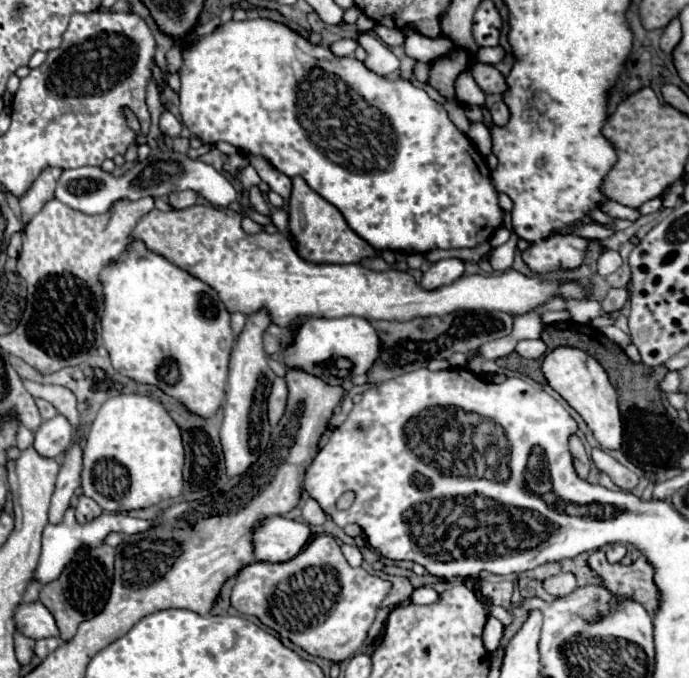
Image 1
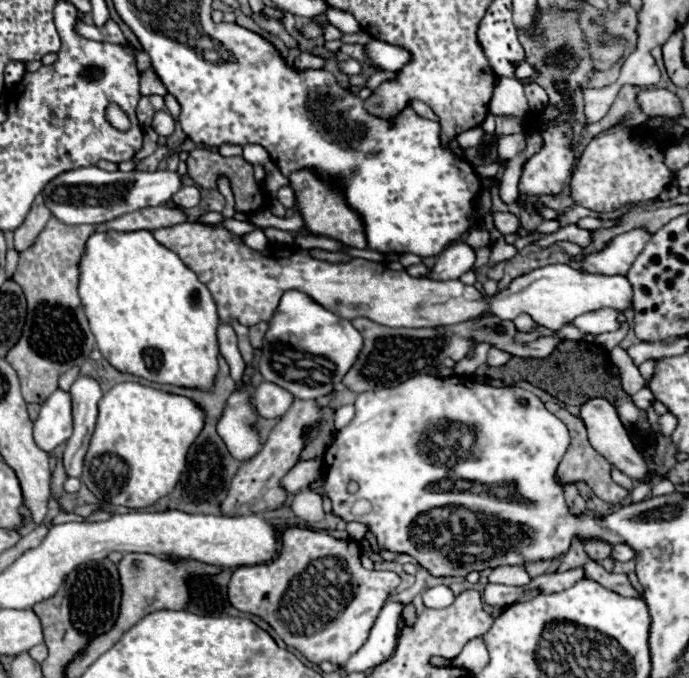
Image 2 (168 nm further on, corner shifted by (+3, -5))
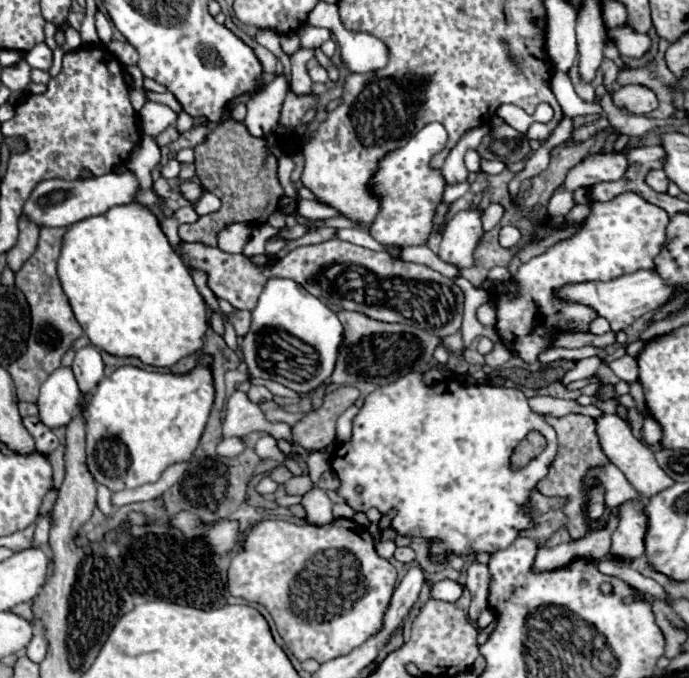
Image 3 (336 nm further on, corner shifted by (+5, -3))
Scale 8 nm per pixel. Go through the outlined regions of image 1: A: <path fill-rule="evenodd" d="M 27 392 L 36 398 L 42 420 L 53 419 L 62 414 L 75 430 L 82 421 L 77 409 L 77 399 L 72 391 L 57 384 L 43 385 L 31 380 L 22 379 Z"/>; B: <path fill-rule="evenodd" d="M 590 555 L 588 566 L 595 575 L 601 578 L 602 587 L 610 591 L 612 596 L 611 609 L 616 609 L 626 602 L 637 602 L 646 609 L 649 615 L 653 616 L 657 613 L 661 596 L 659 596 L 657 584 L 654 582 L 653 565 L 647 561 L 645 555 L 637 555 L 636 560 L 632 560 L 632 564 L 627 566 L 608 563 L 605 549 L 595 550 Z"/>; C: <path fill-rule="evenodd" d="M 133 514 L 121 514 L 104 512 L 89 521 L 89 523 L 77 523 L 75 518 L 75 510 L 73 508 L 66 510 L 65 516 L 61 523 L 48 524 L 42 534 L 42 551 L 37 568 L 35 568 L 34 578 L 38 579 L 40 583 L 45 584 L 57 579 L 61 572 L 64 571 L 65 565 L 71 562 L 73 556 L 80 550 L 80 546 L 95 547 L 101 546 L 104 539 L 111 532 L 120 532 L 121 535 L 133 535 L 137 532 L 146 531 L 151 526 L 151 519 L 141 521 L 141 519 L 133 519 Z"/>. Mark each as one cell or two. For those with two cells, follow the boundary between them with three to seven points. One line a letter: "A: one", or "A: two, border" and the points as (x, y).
A: two, border (36, 398), (40, 397), (50, 402), (60, 413)
B: one
C: one

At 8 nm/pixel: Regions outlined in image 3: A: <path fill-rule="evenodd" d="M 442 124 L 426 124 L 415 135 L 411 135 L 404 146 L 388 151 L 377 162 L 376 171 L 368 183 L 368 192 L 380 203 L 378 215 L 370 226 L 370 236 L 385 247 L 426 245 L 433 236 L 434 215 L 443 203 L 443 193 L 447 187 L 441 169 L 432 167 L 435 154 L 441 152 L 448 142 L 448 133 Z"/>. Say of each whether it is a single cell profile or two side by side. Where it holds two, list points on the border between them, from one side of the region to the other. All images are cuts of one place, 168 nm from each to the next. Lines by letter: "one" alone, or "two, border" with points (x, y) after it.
A: one

